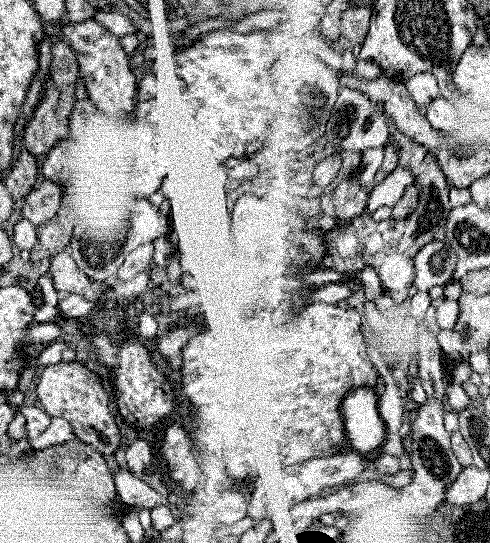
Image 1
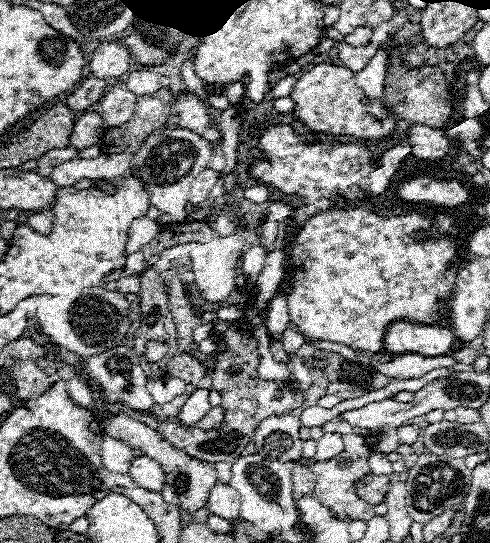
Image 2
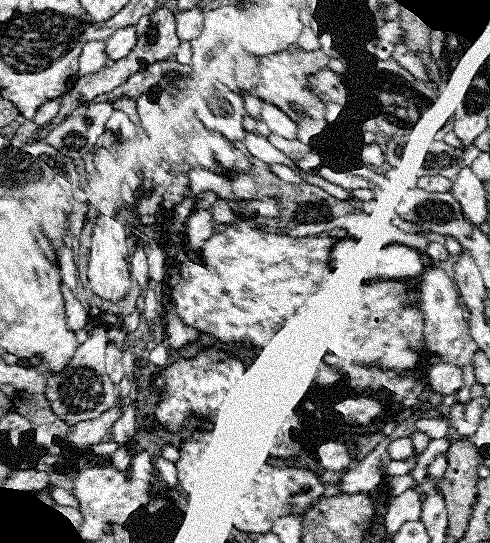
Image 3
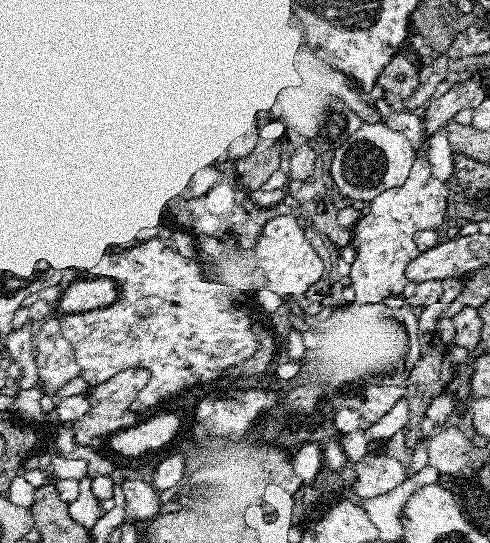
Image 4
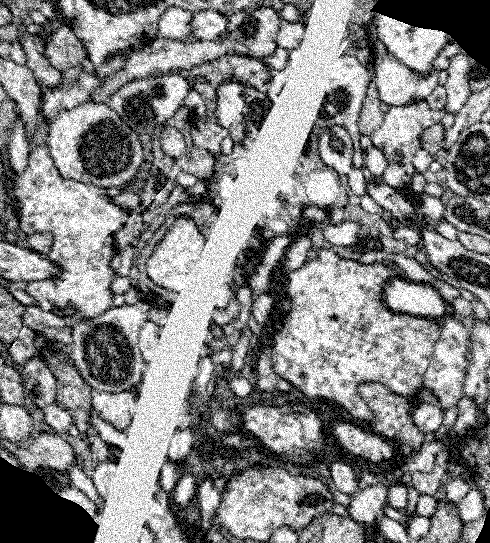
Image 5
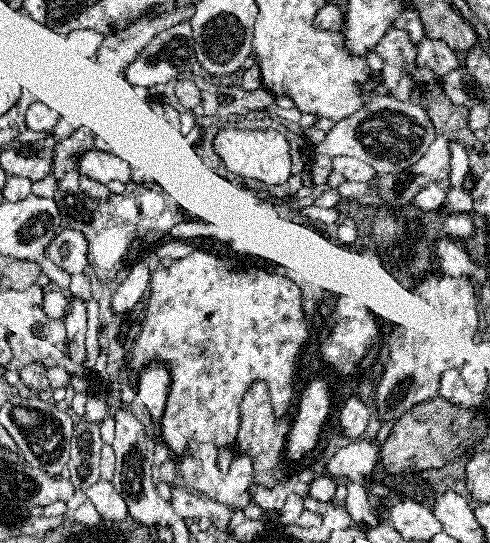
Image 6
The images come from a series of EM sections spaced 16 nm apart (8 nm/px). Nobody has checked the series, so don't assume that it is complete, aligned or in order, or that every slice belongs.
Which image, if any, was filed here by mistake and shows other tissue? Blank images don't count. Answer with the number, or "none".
none

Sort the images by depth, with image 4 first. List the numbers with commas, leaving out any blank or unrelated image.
4, 6, 5, 1, 3, 2

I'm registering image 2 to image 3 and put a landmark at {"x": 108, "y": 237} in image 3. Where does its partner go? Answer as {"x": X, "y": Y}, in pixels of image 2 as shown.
{"x": 213, "y": 282}

